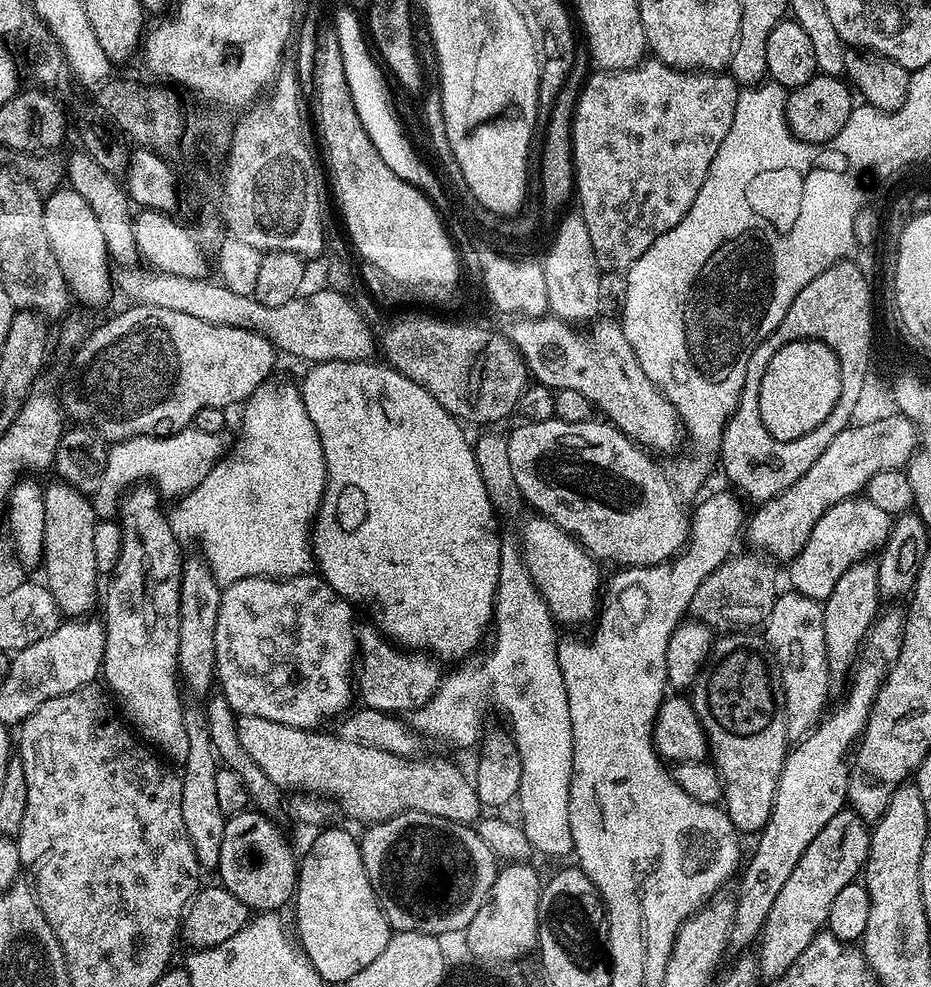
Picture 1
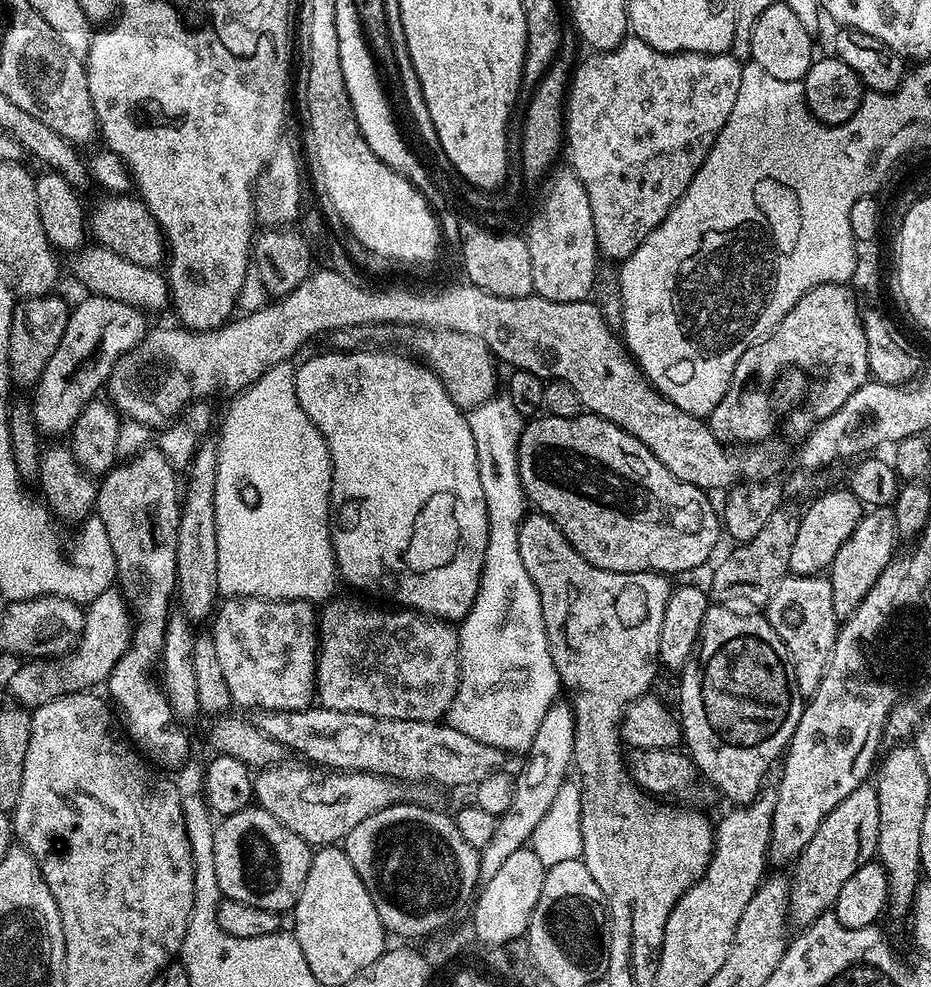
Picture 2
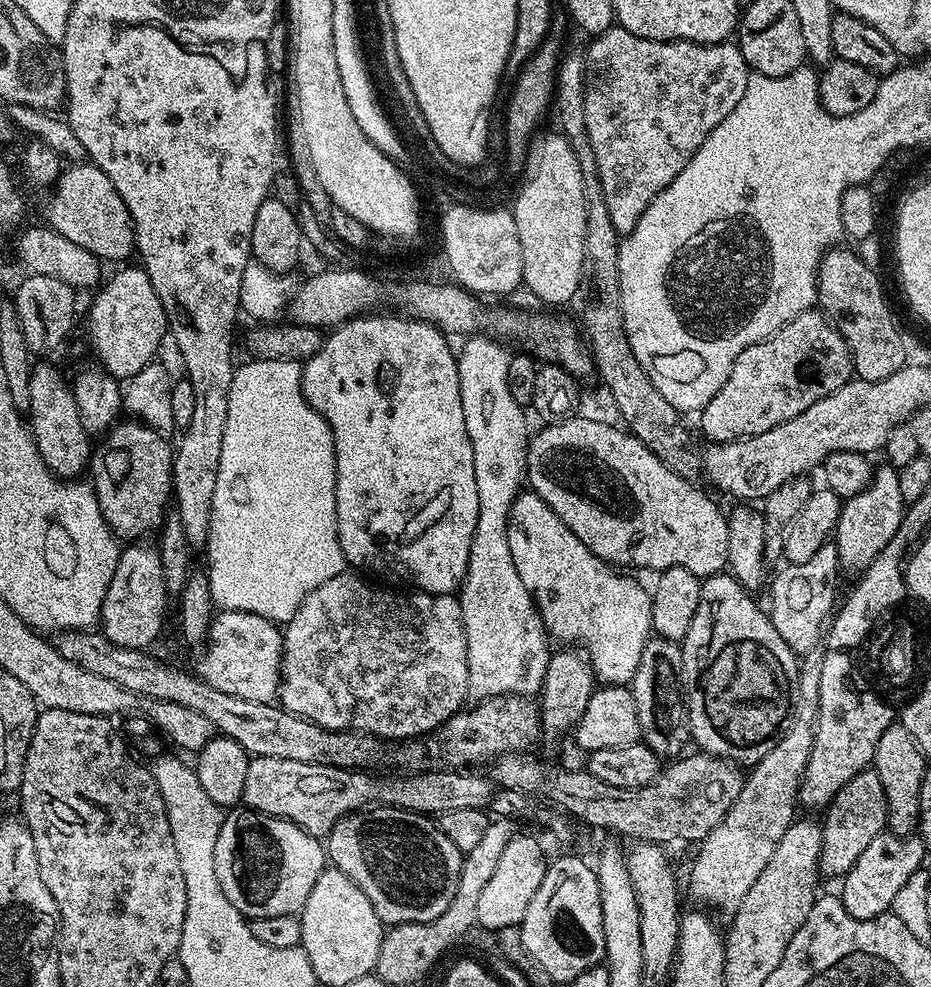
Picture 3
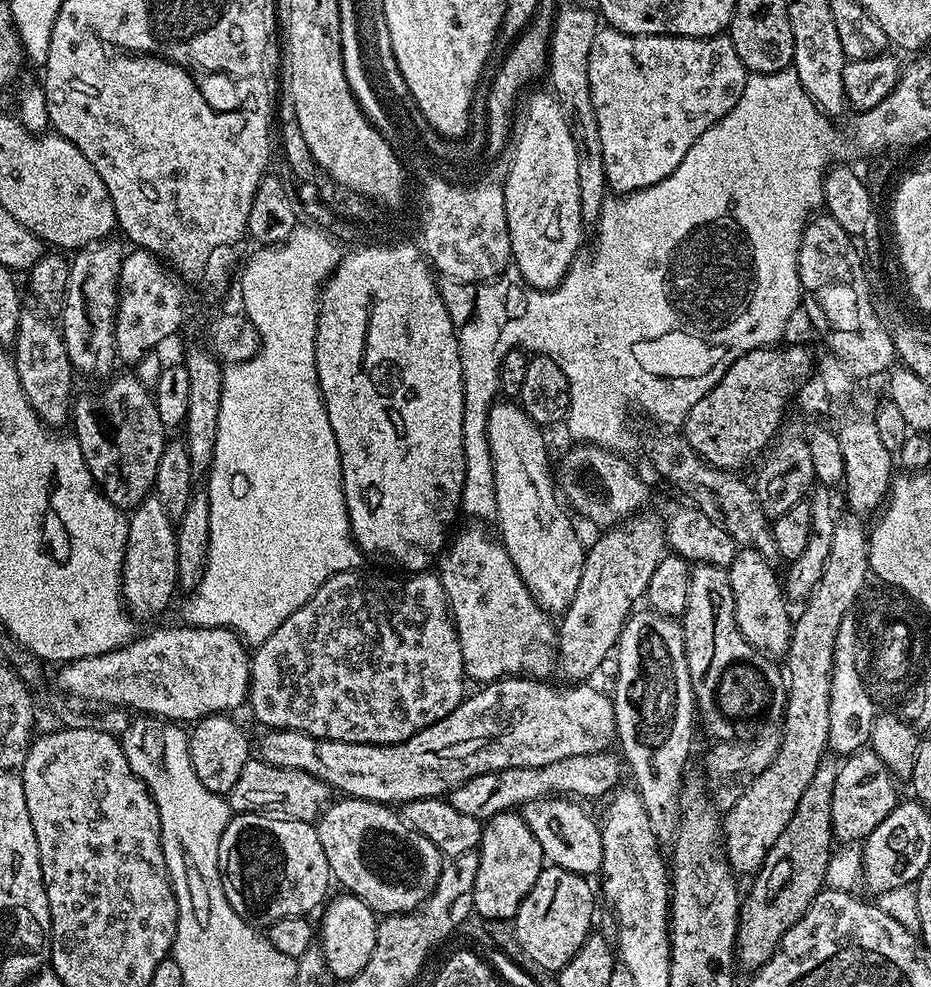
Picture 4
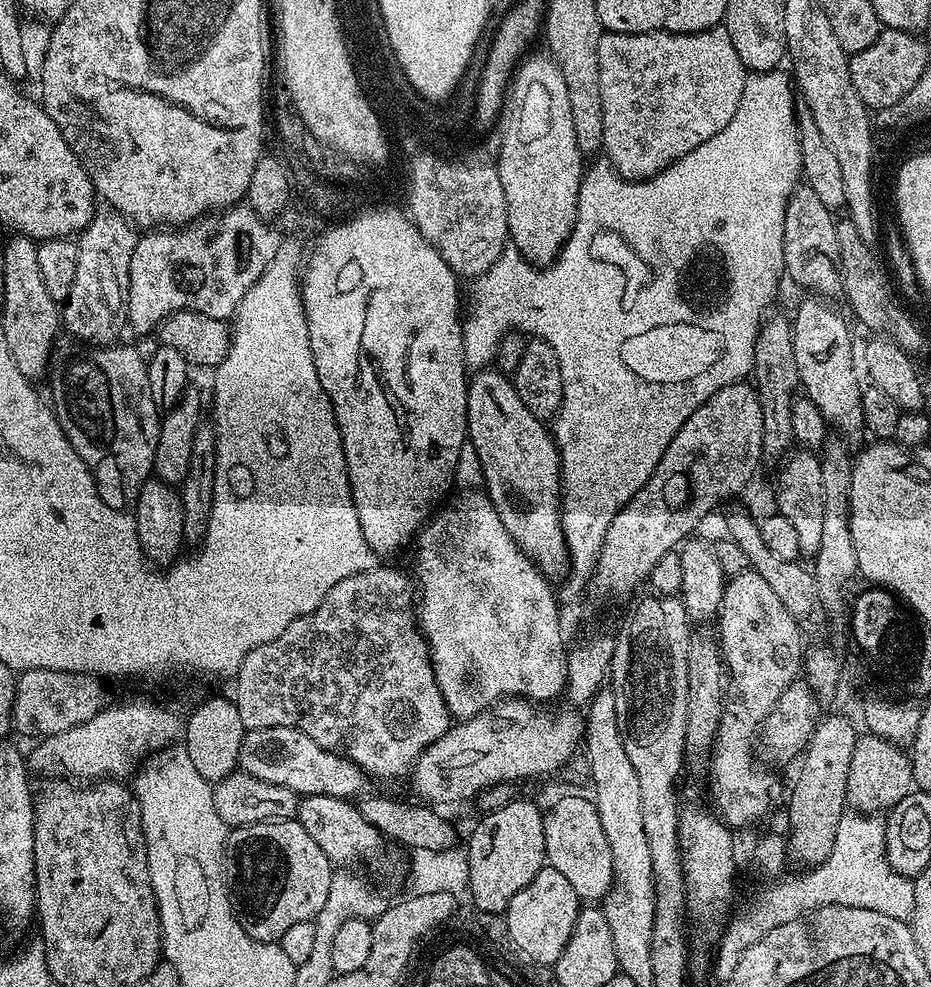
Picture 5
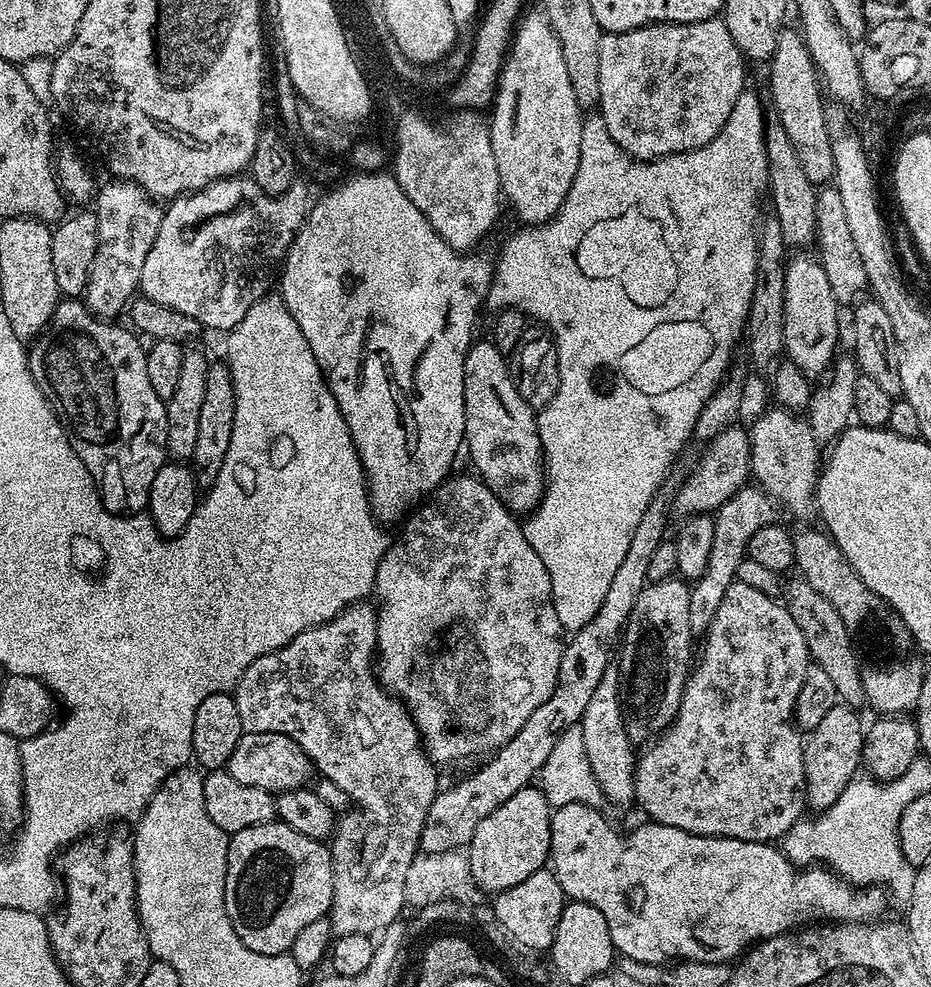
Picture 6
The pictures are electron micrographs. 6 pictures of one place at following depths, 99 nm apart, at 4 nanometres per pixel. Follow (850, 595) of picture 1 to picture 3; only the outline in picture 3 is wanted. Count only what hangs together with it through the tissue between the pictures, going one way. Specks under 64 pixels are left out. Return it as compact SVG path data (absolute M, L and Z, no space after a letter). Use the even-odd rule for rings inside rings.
M891 466L883 467L877 467L873 471L872 478L862 490L862 494L854 494L854 498L841 503L834 543L843 571L859 574L868 568L870 562L874 562L874 558L882 554L886 542L894 538L894 530L898 530L904 517L906 502L898 486L898 471Z

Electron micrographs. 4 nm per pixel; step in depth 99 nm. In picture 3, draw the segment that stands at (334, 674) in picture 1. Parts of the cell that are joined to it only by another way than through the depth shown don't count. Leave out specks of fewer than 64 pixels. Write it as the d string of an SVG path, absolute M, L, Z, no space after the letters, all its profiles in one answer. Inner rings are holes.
M217 611L212 617L204 653L194 667L195 675L222 694L246 698L250 702L271 704L280 691L280 663L284 653L284 634L275 620L249 612Z

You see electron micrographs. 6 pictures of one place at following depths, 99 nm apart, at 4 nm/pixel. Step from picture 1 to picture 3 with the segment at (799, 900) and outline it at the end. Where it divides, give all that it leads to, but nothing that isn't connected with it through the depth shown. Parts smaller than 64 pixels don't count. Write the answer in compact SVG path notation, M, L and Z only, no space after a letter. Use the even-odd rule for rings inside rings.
M865 770L854 774L854 778L850 778L850 782L842 786L842 790L838 790L823 816L820 871L825 877L843 878L850 866L858 862L862 850L866 850L866 846L870 846L870 842L874 842L874 838L878 838L878 834L885 831L888 823L886 794L876 771Z

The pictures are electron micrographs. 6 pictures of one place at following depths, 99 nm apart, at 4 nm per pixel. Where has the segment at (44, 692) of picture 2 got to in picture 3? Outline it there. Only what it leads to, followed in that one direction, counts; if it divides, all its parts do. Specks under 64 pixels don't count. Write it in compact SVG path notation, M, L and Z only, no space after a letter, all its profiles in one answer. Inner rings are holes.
M132 542L120 553L120 561L114 570L114 578L110 578L110 586L106 590L106 598L102 602L100 620L102 621L102 635L111 644L117 644L123 648L139 648L141 650L151 649L152 643L160 636L164 628L164 615L168 612L170 597L166 590L166 582L162 574L162 562L159 551L152 548L148 542Z

